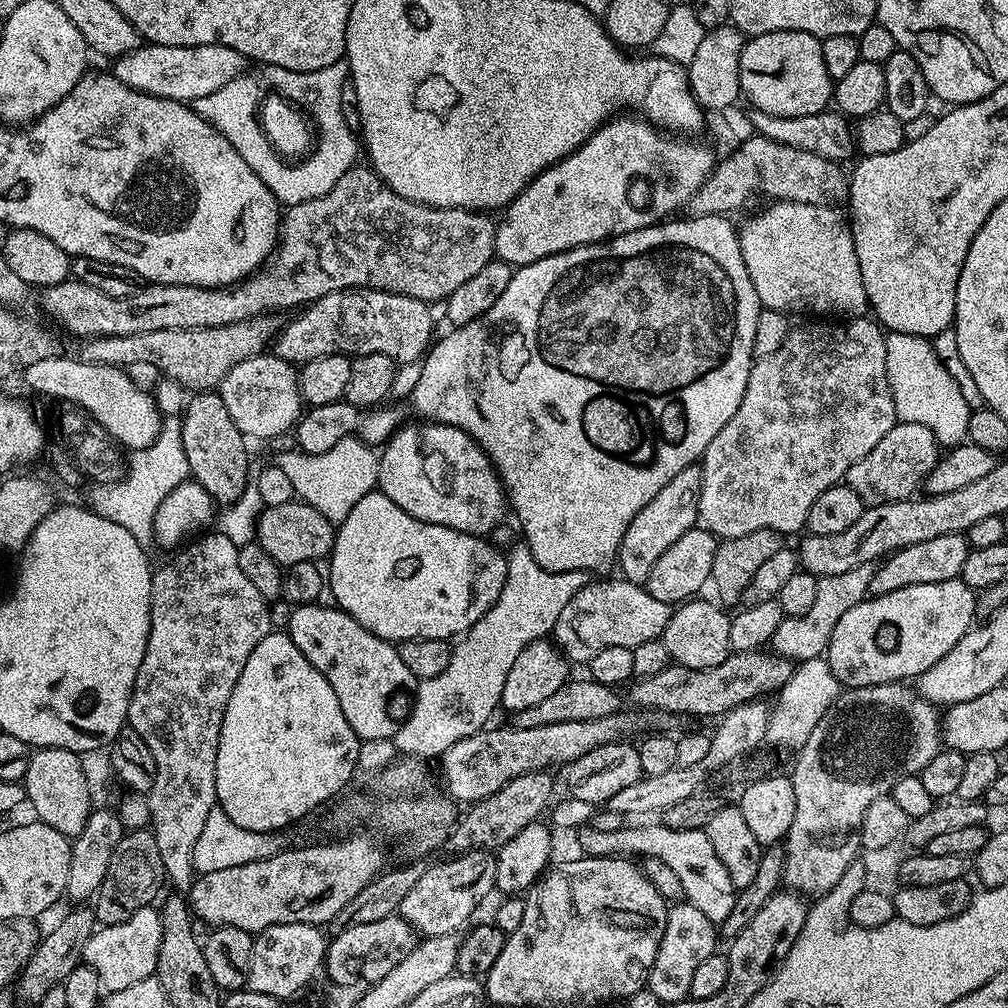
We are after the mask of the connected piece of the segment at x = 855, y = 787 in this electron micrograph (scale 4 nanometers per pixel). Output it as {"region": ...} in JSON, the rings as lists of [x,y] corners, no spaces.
{"region":[[[893,682],[890,684],[871,684],[861,688],[850,688],[841,691],[840,697],[822,714],[822,722],[814,726],[810,738],[795,753],[796,765],[790,769],[792,785],[794,786],[794,826],[790,826],[786,839],[783,841],[784,849],[784,879],[783,883],[789,889],[795,890],[805,898],[819,898],[825,896],[830,890],[830,886],[838,883],[838,878],[846,874],[846,866],[857,863],[856,852],[861,851],[860,827],[862,817],[866,814],[866,809],[870,807],[870,802],[879,796],[887,796],[891,793],[893,786],[900,781],[903,776],[919,776],[921,770],[942,750],[942,712],[937,705],[930,703],[925,696],[921,696],[915,687],[904,682]]]}

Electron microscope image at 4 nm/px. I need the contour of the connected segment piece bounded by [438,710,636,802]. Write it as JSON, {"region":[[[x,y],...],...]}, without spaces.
{"region":[[[621,710],[606,714],[606,718],[590,718],[586,722],[554,722],[529,728],[485,727],[470,738],[462,738],[462,742],[454,742],[454,746],[447,748],[438,758],[443,791],[453,801],[475,802],[494,794],[494,790],[502,790],[506,782],[527,772],[552,770],[555,764],[570,765],[598,746],[617,743],[621,739],[620,732],[630,731],[636,720],[626,712]]]}

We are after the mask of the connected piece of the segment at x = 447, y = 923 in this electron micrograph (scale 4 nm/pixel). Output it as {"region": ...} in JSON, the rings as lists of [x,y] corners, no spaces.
{"region":[[[491,851],[462,852],[447,858],[449,860],[440,860],[437,864],[429,863],[422,878],[418,878],[418,882],[414,882],[406,898],[402,898],[398,915],[421,937],[459,933],[469,923],[467,920],[475,914],[480,899],[488,891],[493,891],[496,882],[496,862]]]}

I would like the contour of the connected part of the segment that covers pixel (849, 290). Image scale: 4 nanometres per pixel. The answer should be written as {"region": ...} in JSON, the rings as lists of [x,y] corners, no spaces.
{"region":[[[772,202],[767,205],[765,212],[752,216],[738,228],[740,245],[742,246],[742,258],[746,262],[746,270],[750,270],[750,282],[754,282],[754,290],[758,294],[761,305],[764,308],[773,308],[775,311],[794,314],[794,312],[809,312],[812,318],[856,318],[861,315],[860,311],[868,308],[868,295],[866,286],[862,286],[862,270],[858,266],[858,250],[854,250],[854,238],[851,227],[846,223],[845,217],[836,213],[835,207],[823,208],[817,204],[803,204],[802,202]]]}

